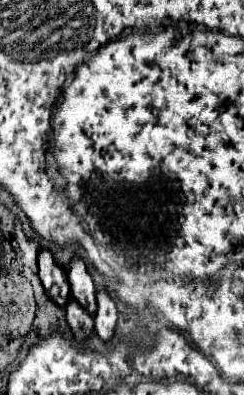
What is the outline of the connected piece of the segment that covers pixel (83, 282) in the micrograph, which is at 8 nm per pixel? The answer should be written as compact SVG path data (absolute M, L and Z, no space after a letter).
M81 259L71 261L69 285L71 285L71 297L77 299L77 303L81 303L81 307L85 307L85 311L89 311L89 315L93 317L97 311L97 301L95 301L97 291L95 291L93 279L87 273L87 267Z

